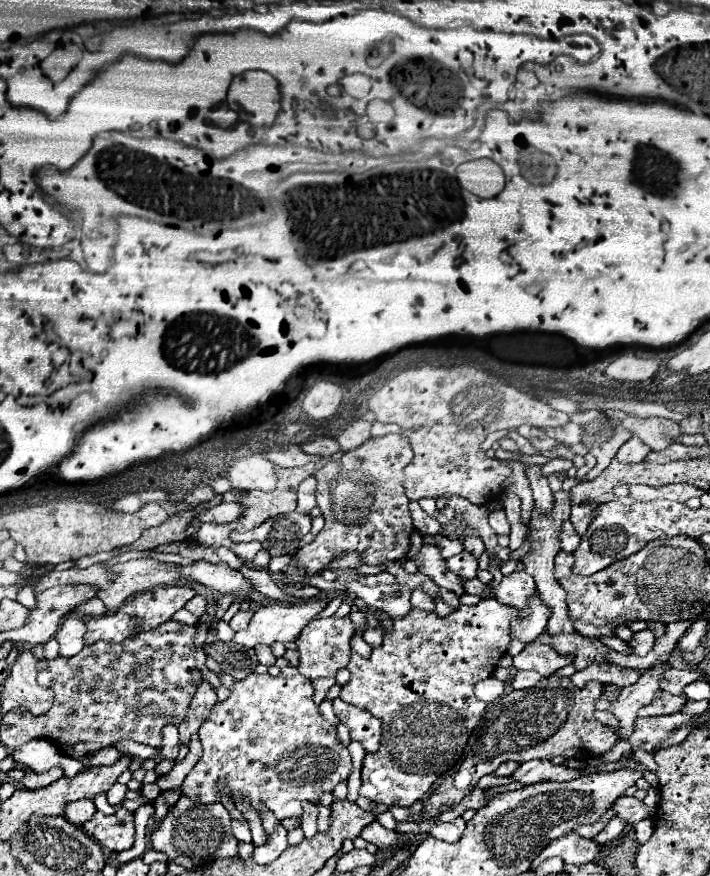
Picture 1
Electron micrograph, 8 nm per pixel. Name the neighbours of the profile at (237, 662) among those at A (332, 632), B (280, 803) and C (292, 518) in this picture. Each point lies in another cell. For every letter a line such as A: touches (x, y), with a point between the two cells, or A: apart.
A: apart
B: touches (246, 676)
C: apart

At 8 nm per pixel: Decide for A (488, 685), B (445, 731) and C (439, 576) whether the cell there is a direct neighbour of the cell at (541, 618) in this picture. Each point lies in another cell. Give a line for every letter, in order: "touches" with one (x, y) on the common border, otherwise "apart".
A: apart
B: touches (509, 625)
C: apart

